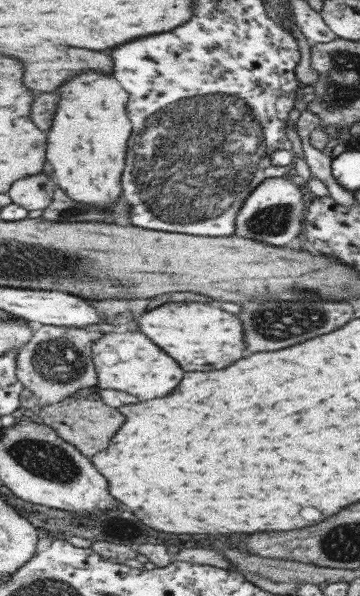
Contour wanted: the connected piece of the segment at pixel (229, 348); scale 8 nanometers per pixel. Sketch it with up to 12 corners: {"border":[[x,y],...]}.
{"border":[[167,303],[135,319],[185,371],[245,357],[238,317]]}

